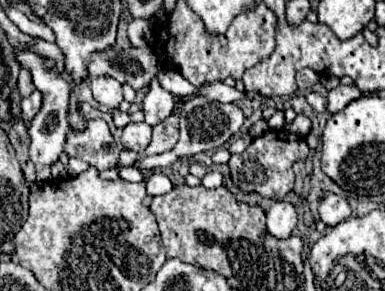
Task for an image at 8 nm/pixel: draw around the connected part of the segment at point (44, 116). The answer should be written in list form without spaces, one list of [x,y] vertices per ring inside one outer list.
[[[16,51],[16,59],[20,61],[22,67],[30,69],[32,73],[32,81],[34,87],[38,91],[44,93],[44,105],[40,109],[40,113],[30,121],[30,161],[36,165],[36,175],[38,175],[38,183],[46,183],[50,181],[50,167],[60,159],[60,155],[64,153],[64,143],[66,143],[66,133],[70,131],[68,125],[68,97],[70,97],[70,87],[68,83],[56,75],[56,71],[46,71],[40,55],[33,51]]]

